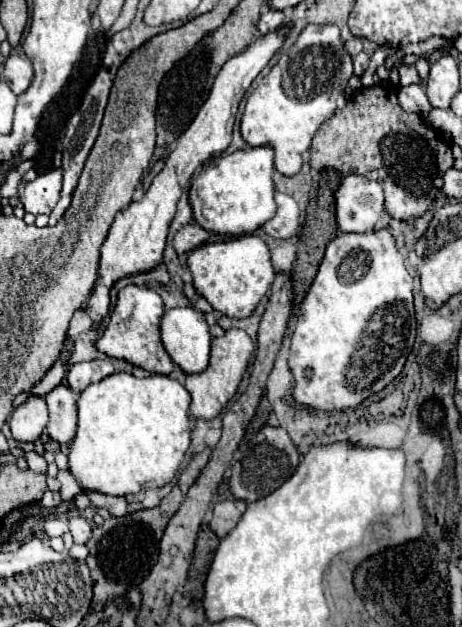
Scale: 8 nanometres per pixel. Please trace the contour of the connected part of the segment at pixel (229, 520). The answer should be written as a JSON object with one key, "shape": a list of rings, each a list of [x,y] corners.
{"shape":[[[225,500],[225,502],[215,504],[213,518],[209,522],[209,528],[219,538],[227,536],[237,526],[237,522],[241,520],[245,508],[247,508],[247,502],[243,502],[243,500]]]}

